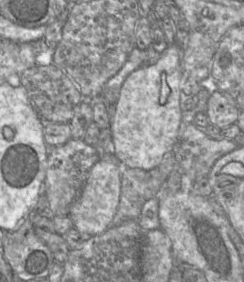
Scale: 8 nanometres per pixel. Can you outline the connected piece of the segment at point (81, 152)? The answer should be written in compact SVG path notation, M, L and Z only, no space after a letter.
M71 138L65 144L49 147L44 180L45 194L53 215L67 216L79 196L89 172L100 158L96 148L83 139Z

